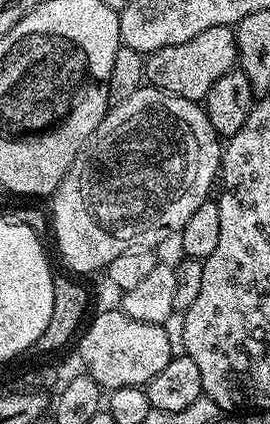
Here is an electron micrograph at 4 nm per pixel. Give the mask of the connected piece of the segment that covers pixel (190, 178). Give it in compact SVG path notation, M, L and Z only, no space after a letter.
M141 85L137 91L130 93L126 101L115 104L104 116L104 120L98 125L98 129L88 138L88 142L80 148L74 157L70 169L64 174L64 180L57 185L54 194L51 196L52 219L50 215L50 227L56 230L56 247L60 250L60 255L64 258L64 263L77 276L88 275L91 271L103 272L118 257L118 253L126 253L126 249L135 247L159 248L159 243L164 243L168 238L179 236L180 230L190 221L190 216L198 205L209 202L212 191L212 182L217 182L222 171L222 143L216 134L216 130L210 125L208 114L205 113L200 103L192 103L182 97L174 97L165 91L159 91L157 87L151 85Z

